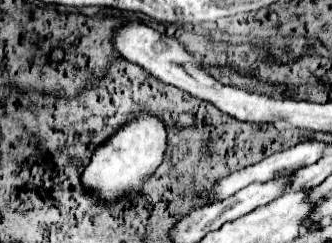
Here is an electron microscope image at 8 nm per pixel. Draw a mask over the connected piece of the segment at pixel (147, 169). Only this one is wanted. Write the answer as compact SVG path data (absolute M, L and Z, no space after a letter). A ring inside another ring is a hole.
M140 111L132 121L122 125L104 145L96 149L90 165L82 175L84 185L102 203L112 203L130 191L140 191L162 163L164 149L166 149L164 123L148 115L146 111Z

